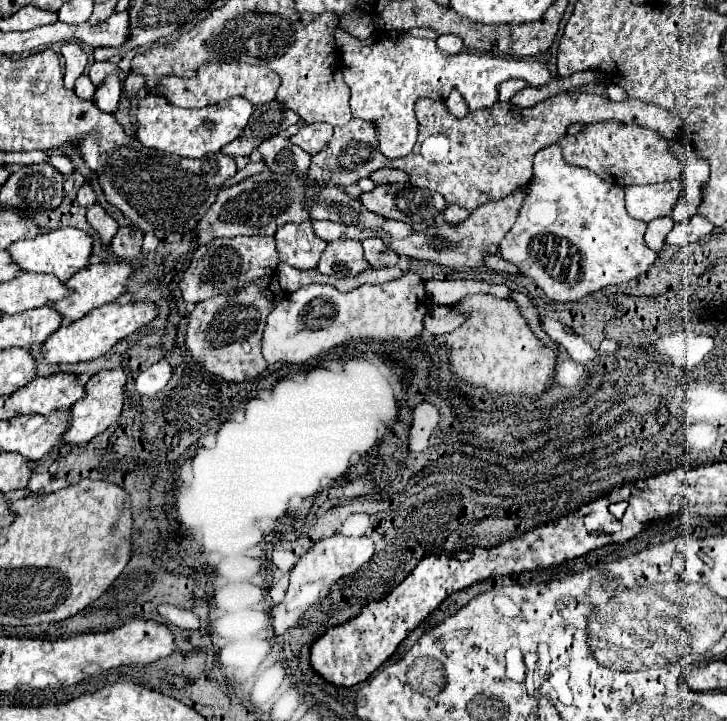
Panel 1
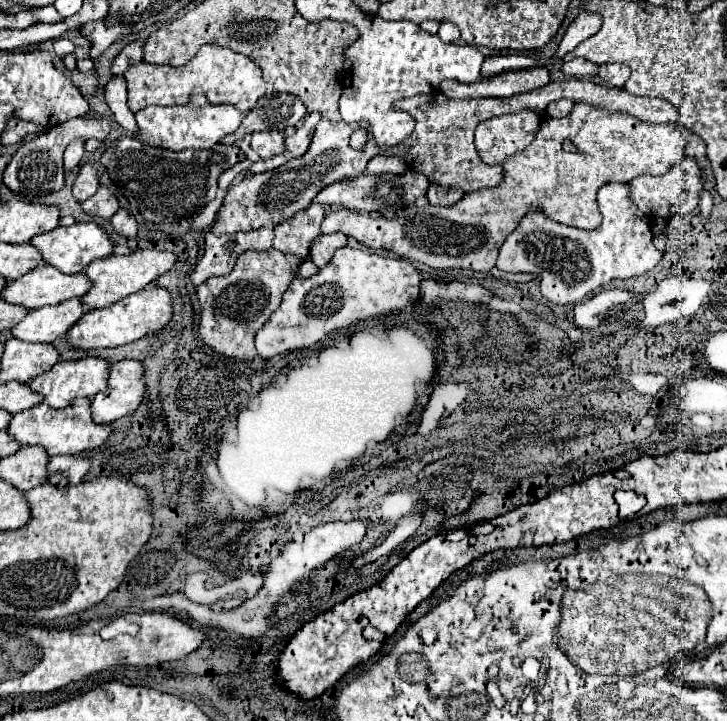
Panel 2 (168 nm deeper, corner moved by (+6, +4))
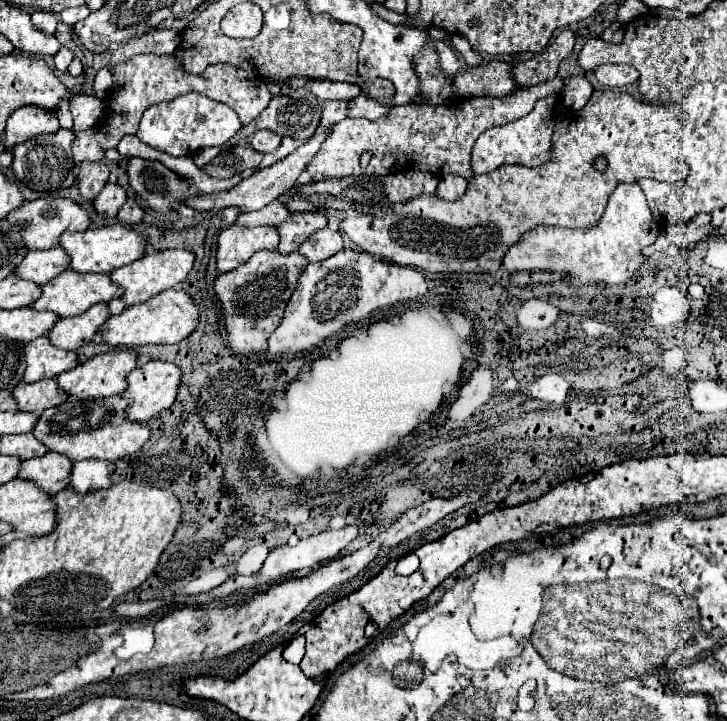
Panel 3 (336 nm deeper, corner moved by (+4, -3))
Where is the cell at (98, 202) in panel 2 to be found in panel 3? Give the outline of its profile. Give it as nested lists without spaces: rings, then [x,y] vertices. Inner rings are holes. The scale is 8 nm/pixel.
[[[107,183],[101,189],[101,193],[97,195],[97,199],[93,201],[93,205],[95,205],[97,213],[113,219],[117,215],[117,211],[121,209],[121,205],[125,203],[125,199],[127,199],[127,193],[123,187],[119,187],[117,183]]]

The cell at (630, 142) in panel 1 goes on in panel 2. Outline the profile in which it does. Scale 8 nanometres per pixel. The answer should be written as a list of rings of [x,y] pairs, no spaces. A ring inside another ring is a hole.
[[[575,104],[573,112],[565,118],[547,118],[541,122],[541,128],[531,142],[529,148],[517,152],[509,160],[505,160],[503,170],[505,178],[497,188],[485,188],[477,192],[469,192],[459,200],[455,206],[439,208],[439,206],[425,206],[421,212],[415,212],[407,218],[387,220],[375,214],[357,214],[351,210],[335,210],[327,212],[321,224],[321,234],[343,232],[349,238],[369,246],[369,248],[385,248],[395,252],[401,258],[415,260],[419,264],[447,270],[447,268],[471,268],[471,270],[491,270],[497,260],[499,246],[503,240],[517,228],[517,222],[531,212],[533,208],[545,212],[551,220],[561,222],[565,226],[577,226],[583,230],[593,230],[601,224],[601,214],[595,202],[595,192],[599,186],[607,182],[621,182],[627,184],[629,180],[643,176],[643,174],[665,174],[673,166],[681,162],[681,154],[685,156],[683,132],[679,124],[645,124],[629,114],[623,112],[605,112],[591,104]],[[563,140],[571,140],[575,144],[575,152],[565,152],[561,148]]]

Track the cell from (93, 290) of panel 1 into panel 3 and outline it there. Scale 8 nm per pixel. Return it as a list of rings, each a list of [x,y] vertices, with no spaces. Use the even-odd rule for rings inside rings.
[[[165,249],[165,251],[157,251],[153,255],[145,255],[139,261],[129,263],[129,265],[125,265],[121,269],[115,269],[111,273],[111,279],[119,287],[123,287],[125,293],[123,293],[121,301],[125,305],[139,305],[139,303],[151,299],[153,295],[159,295],[161,291],[183,283],[185,277],[191,273],[193,263],[195,263],[195,255],[191,251],[185,251],[185,249]]]

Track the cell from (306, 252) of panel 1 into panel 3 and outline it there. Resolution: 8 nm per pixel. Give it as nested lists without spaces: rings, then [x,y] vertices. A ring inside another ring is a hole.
[[[291,213],[289,219],[285,219],[277,231],[279,231],[279,251],[283,255],[297,251],[299,245],[315,231],[327,227],[327,217],[321,213]]]

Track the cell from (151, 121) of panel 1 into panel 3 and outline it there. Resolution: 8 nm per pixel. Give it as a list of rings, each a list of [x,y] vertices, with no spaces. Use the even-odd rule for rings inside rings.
[[[187,93],[179,99],[149,107],[143,113],[137,137],[143,143],[147,143],[147,145],[151,145],[159,151],[165,151],[169,155],[179,157],[179,155],[191,155],[191,153],[195,153],[197,149],[203,149],[203,147],[223,145],[241,127],[243,125],[239,121],[237,113],[231,107],[227,107],[219,101],[213,101],[213,99],[209,99],[201,93]]]

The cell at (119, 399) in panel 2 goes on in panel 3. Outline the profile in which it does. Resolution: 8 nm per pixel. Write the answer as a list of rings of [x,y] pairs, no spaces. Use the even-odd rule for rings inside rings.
[[[149,361],[149,363],[133,369],[127,377],[129,387],[123,393],[125,399],[133,401],[133,405],[127,407],[127,419],[145,423],[151,417],[157,417],[157,413],[169,409],[175,403],[175,397],[177,397],[179,385],[181,385],[181,377],[183,377],[183,371],[177,365],[167,363],[167,361]]]

